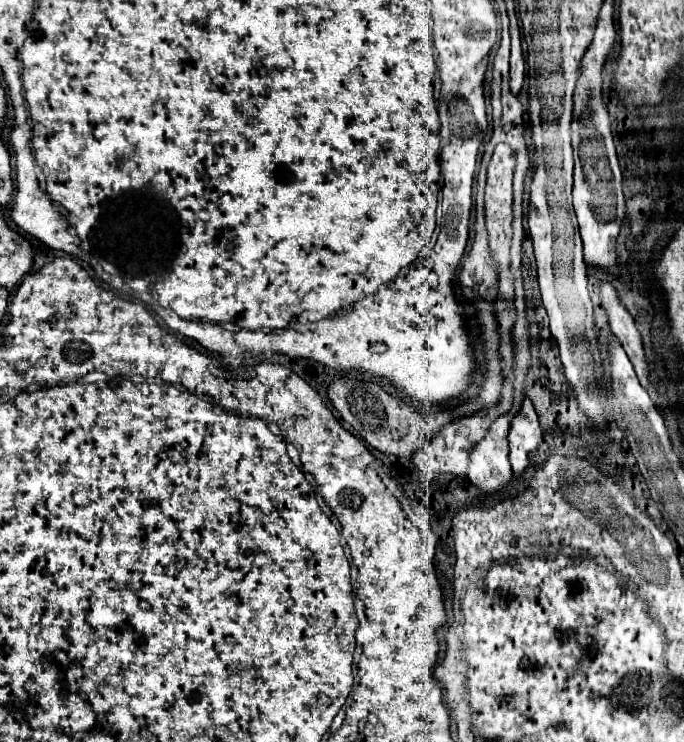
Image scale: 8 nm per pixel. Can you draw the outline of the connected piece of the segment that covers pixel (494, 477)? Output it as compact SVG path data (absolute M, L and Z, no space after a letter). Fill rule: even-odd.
M488 433L472 447L468 479L482 491L502 491L512 477L508 463L508 443L488 441Z

